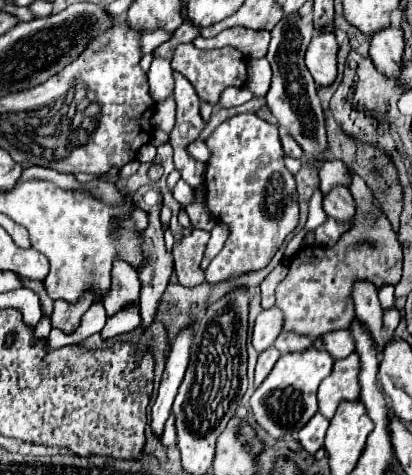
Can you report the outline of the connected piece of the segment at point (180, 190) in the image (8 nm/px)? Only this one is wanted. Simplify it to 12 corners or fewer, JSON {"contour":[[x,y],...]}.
{"contour":[[182,178],[172,194],[182,208],[194,200],[194,190]]}

